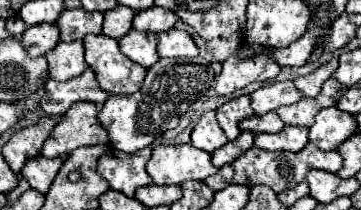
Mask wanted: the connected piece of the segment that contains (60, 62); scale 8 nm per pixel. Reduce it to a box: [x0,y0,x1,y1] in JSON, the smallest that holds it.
[46,41,88,81]

